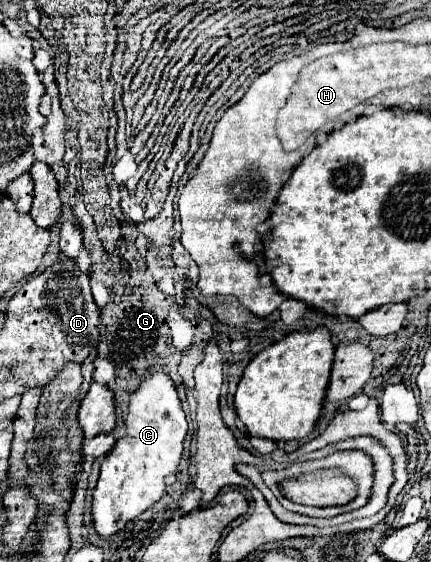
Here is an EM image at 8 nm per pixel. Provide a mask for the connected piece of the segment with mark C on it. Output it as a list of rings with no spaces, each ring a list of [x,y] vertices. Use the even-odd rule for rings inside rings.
[[[163,370],[147,372],[141,378],[135,392],[131,392],[125,428],[127,428],[127,434],[123,438],[119,438],[117,444],[105,456],[105,460],[101,464],[101,474],[99,474],[97,486],[93,490],[93,508],[91,508],[93,524],[101,536],[109,536],[109,534],[123,530],[125,522],[133,520],[135,516],[145,512],[151,504],[155,504],[165,492],[165,480],[177,470],[177,464],[179,464],[179,458],[183,452],[185,434],[187,434],[187,420],[185,420],[185,412],[181,408],[181,400],[177,396],[177,386]]]

